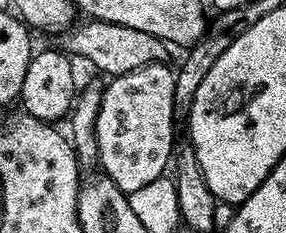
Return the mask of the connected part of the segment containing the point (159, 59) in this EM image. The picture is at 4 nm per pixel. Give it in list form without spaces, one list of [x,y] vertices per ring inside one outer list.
[[[87,19],[84,22],[84,25],[76,24],[66,34],[66,52],[71,55],[80,53],[93,68],[107,73],[108,78],[120,77],[129,71],[137,71],[146,65],[158,65],[168,60],[168,42],[162,41],[157,35],[149,35],[149,31],[137,31],[137,27],[125,27],[112,21]]]

